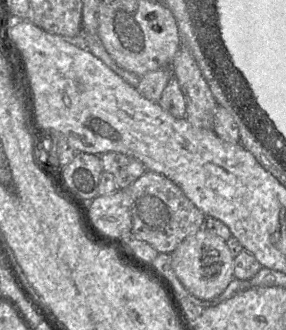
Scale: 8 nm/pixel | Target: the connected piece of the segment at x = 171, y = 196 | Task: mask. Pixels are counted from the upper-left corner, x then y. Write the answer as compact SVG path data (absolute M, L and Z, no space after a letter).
M145 171L137 180L121 190L131 215L131 233L148 243L158 253L172 253L189 235L205 228L206 215L166 176Z

